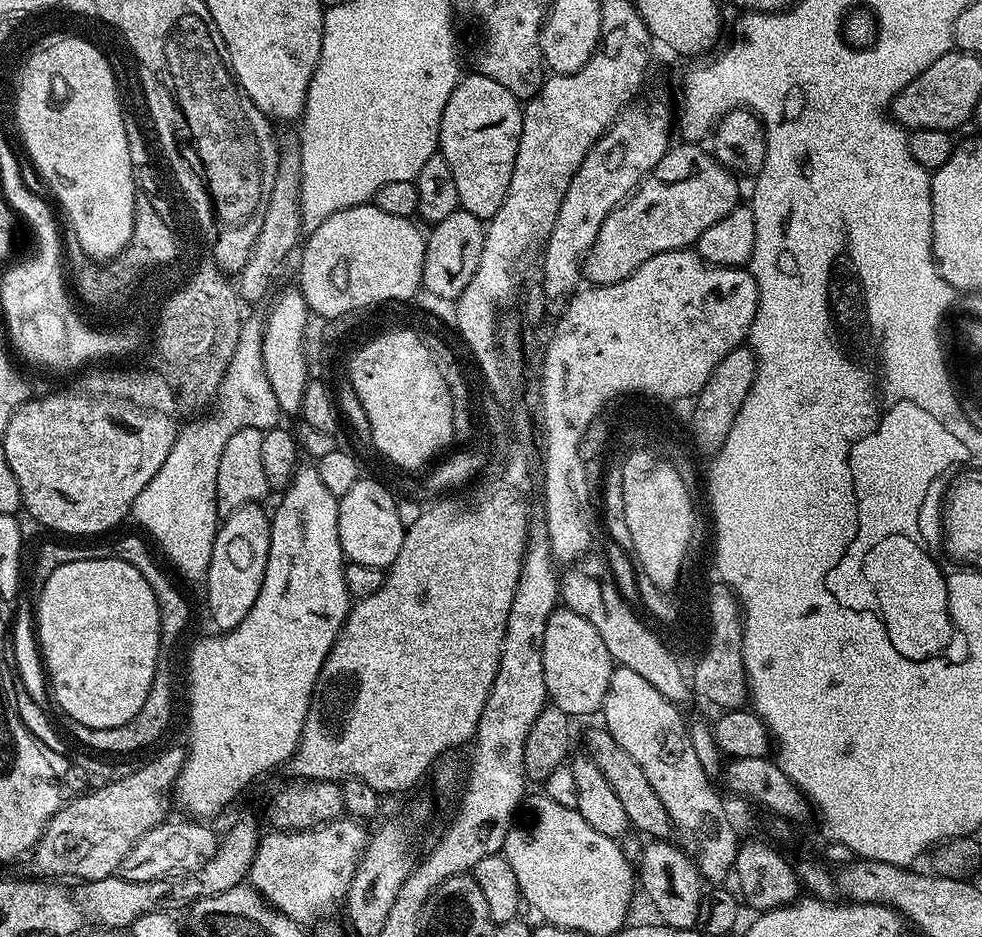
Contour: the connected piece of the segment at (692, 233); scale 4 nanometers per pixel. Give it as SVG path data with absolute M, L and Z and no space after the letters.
M684 142L669 147L668 153L641 180L632 195L626 197L620 205L602 222L602 230L598 230L598 238L594 238L594 246L584 255L582 276L589 285L613 284L622 282L622 278L630 278L642 262L654 258L663 252L679 252L688 250L695 245L696 239L718 218L726 218L730 210L740 203L740 184L736 181L737 173L731 167L725 166L712 155L707 147L700 142Z

